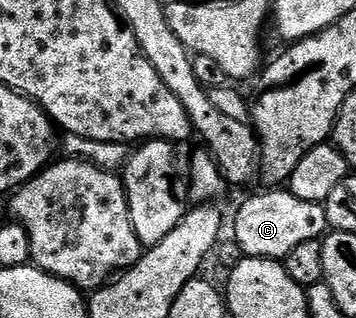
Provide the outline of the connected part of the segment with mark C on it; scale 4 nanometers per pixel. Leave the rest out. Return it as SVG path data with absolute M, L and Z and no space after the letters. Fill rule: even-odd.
M287 189L264 190L268 191L250 196L236 211L236 243L247 258L283 261L295 247L320 239L329 230L322 203L302 201Z

